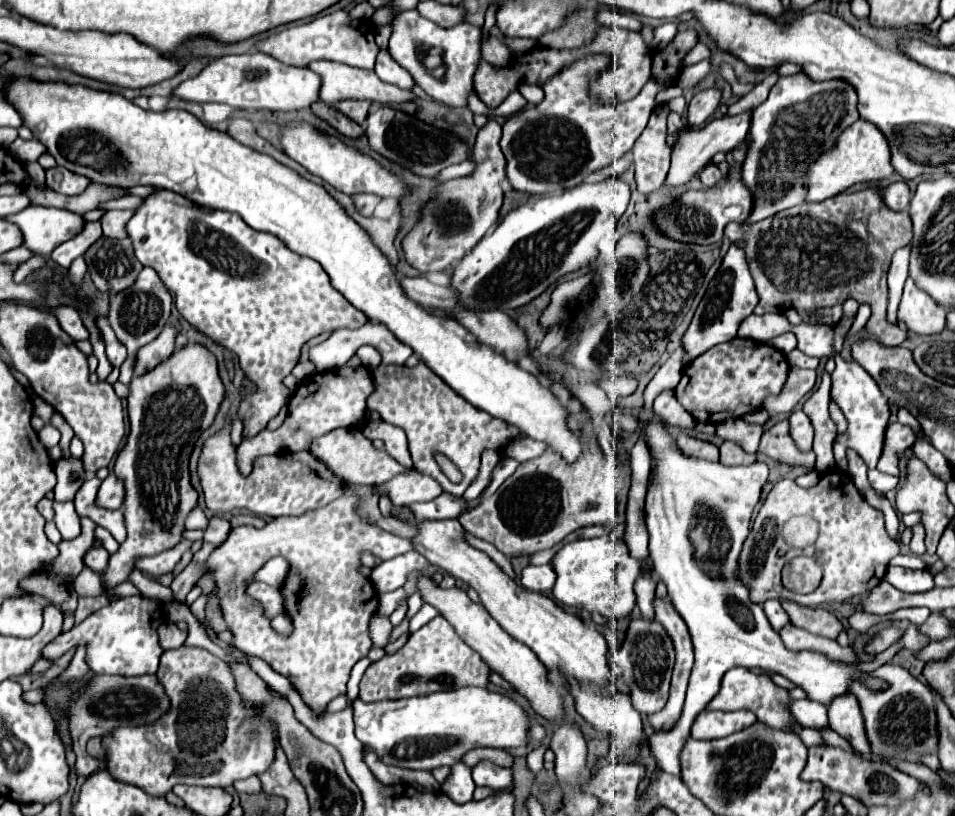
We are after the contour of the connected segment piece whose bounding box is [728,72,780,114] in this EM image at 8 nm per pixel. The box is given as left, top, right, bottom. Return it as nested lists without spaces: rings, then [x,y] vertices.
[[[770,72],[770,74],[764,78],[764,82],[760,82],[758,86],[754,86],[746,96],[742,96],[736,104],[732,104],[732,106],[728,108],[728,112],[730,112],[730,114],[740,114],[740,112],[744,112],[744,110],[748,110],[748,108],[752,108],[752,106],[762,104],[762,102],[768,98],[768,92],[770,92],[772,84],[774,84],[779,77],[780,75],[776,74],[776,72]]]

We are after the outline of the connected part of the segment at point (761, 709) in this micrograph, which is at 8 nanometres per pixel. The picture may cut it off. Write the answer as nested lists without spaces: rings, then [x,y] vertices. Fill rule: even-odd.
[[[730,670],[728,676],[724,676],[720,694],[706,706],[706,710],[752,710],[760,722],[790,732],[790,722],[794,722],[794,718],[788,712],[788,702],[792,702],[788,690],[776,686],[768,674],[756,674],[752,670]]]

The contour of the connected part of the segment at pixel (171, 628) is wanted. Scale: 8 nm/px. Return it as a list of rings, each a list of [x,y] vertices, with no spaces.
[[[164,622],[164,624],[160,626],[158,634],[160,634],[160,646],[162,646],[164,650],[180,648],[180,646],[184,644],[184,640],[186,640],[186,632],[178,630],[174,622]]]

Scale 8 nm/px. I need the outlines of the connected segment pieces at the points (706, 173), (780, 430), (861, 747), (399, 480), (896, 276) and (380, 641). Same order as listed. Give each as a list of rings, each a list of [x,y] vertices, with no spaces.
[[[706,164],[706,168],[700,172],[700,182],[704,184],[704,188],[712,188],[714,184],[718,184],[722,180],[722,172],[716,168],[716,164]]]
[[[788,420],[778,422],[776,426],[772,426],[770,430],[766,430],[762,434],[762,444],[760,444],[760,452],[766,454],[772,460],[778,460],[782,464],[792,464],[792,466],[814,466],[814,452],[804,454],[802,450],[798,450],[798,446],[794,444],[792,436],[790,436],[790,424]]]
[[[844,694],[844,698],[836,698],[832,706],[828,706],[828,722],[830,728],[840,734],[854,752],[862,756],[872,756],[872,748],[864,730],[864,720],[860,712],[860,704],[852,694]]]
[[[408,468],[406,472],[392,478],[392,482],[382,484],[376,488],[378,494],[388,494],[394,506],[408,506],[414,502],[428,502],[442,494],[440,484],[430,478],[428,474],[422,474],[414,468]]]
[[[910,246],[896,250],[888,268],[888,322],[890,324],[898,324],[896,312],[898,312],[904,282],[908,278],[908,264],[910,264],[908,260],[910,260]]]
[[[380,614],[372,616],[372,626],[370,626],[370,634],[372,634],[372,642],[378,648],[384,648],[388,644],[388,638],[392,634],[392,624],[388,618],[382,618]]]

